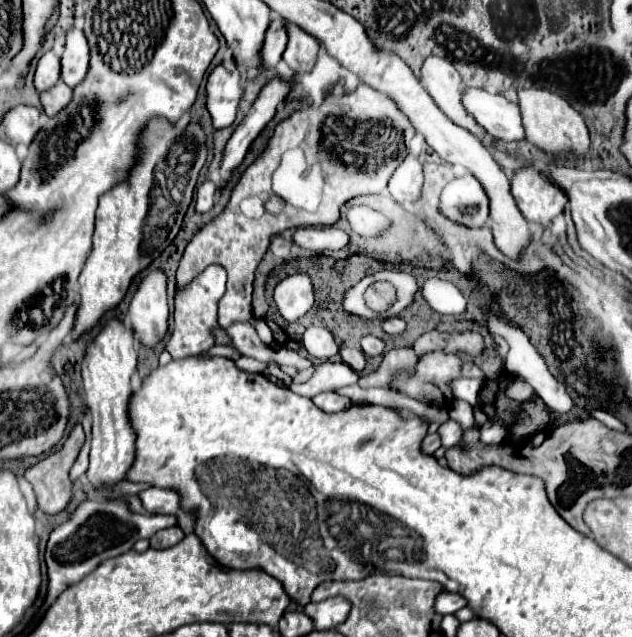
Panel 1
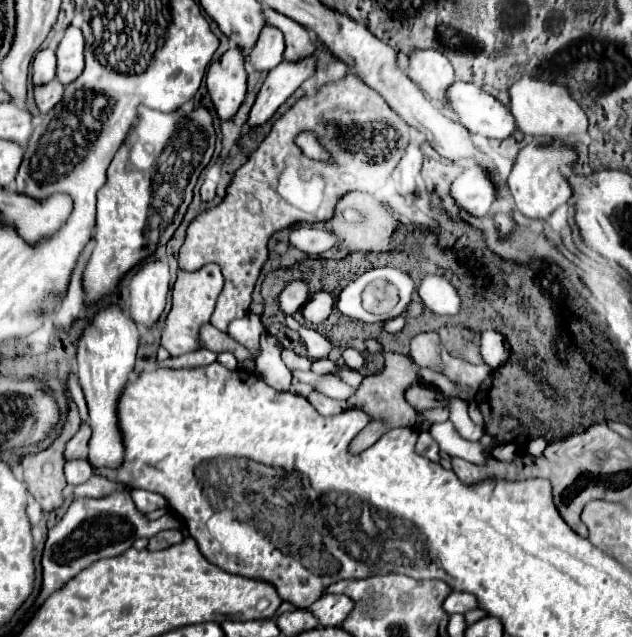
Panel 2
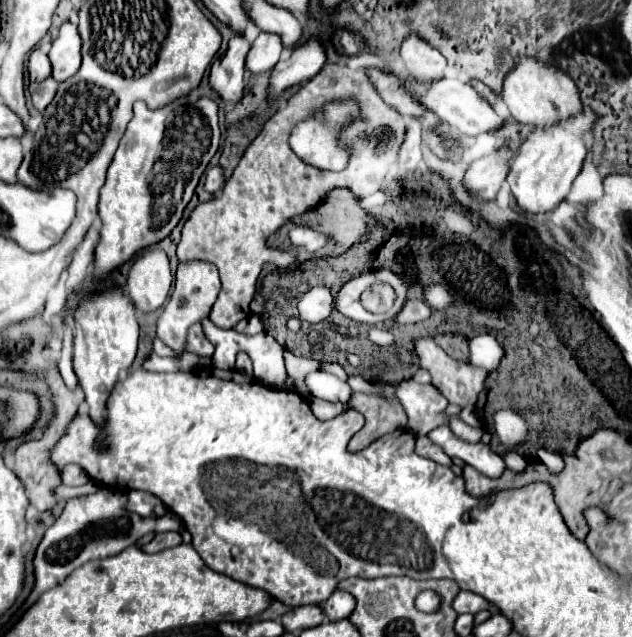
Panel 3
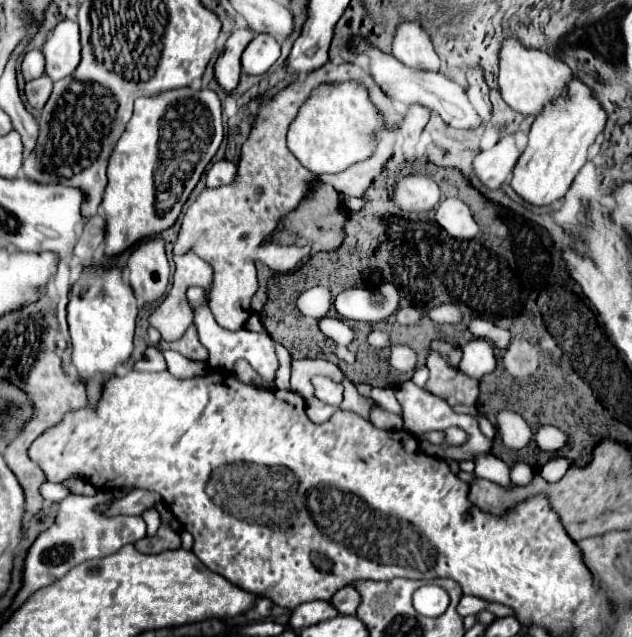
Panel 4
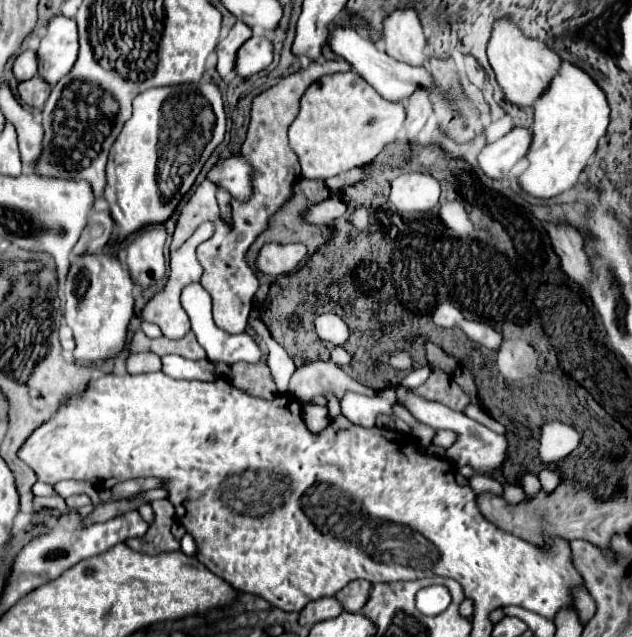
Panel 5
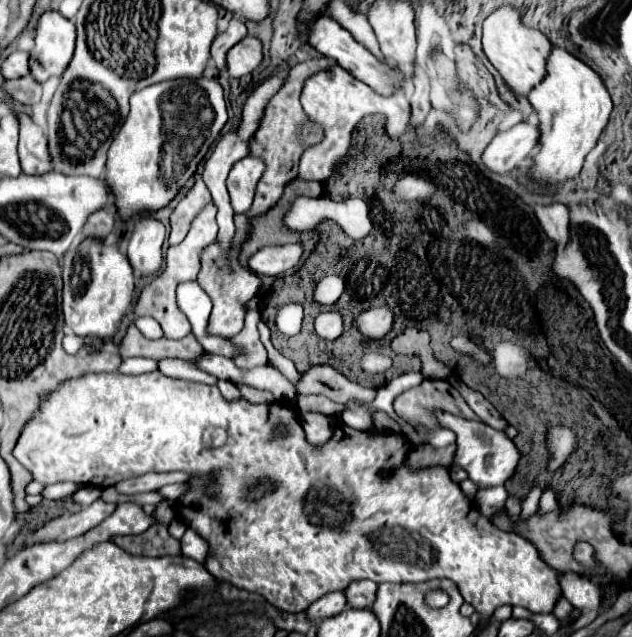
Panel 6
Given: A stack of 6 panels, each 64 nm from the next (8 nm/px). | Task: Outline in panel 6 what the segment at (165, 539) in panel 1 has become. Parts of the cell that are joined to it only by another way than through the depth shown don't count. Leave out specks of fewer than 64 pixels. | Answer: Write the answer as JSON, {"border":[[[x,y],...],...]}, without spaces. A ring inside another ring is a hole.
{"border":[[[162,500],[156,506],[152,516],[156,518],[156,522],[144,534],[120,536],[120,538],[114,538],[112,542],[130,554],[136,554],[136,556],[164,556],[164,554],[174,556],[174,554],[180,554],[180,542],[168,534],[170,502]]]}

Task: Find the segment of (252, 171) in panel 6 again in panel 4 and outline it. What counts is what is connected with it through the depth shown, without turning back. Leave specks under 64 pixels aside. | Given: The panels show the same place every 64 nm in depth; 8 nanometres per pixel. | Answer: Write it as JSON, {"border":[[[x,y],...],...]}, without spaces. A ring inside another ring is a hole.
{"border":[[[220,160],[206,172],[206,186],[218,188],[222,184],[230,184],[234,176],[236,176],[236,164],[228,160]]]}

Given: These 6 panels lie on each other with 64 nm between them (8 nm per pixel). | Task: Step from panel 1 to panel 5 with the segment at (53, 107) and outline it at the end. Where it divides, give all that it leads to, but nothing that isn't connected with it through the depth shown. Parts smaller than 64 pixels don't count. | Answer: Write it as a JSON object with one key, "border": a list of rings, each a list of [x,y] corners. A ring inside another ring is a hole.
{"border":[[[34,76],[26,82],[20,82],[18,86],[18,96],[22,102],[26,102],[28,106],[32,108],[42,108],[46,98],[50,96],[50,84],[40,78],[40,76]]]}

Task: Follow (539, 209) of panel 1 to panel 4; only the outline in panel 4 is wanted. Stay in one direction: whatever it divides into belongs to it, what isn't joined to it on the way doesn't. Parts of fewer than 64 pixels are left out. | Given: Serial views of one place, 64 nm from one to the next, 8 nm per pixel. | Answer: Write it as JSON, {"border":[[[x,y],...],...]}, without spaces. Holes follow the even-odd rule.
{"border":[[[576,78],[568,86],[568,96],[552,102],[544,112],[534,120],[528,132],[526,150],[520,154],[510,186],[512,190],[532,206],[550,206],[560,200],[580,168],[586,162],[588,148],[602,132],[606,122],[606,112],[594,100],[590,88],[580,84]]]}

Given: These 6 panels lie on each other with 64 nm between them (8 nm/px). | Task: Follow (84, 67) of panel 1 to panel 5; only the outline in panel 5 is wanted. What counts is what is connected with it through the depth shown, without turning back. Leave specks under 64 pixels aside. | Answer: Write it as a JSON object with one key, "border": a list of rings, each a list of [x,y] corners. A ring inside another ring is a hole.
{"border":[[[56,16],[48,22],[48,34],[40,40],[38,48],[38,72],[40,76],[56,84],[72,70],[78,56],[78,28],[76,22],[66,16]]]}

